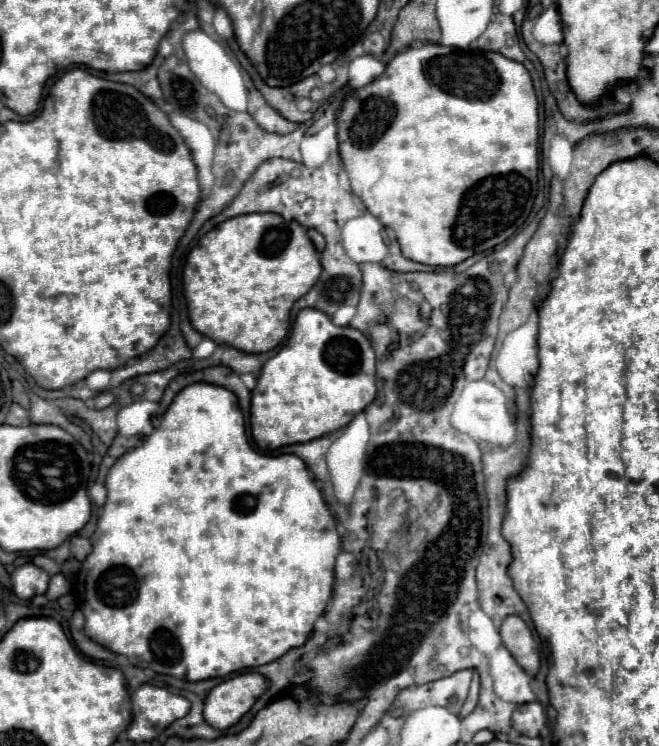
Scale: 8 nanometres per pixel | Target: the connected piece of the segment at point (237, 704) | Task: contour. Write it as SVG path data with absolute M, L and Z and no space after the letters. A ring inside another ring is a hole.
M258 672L228 678L210 690L204 706L204 720L216 730L226 730L234 726L264 692L266 678Z

